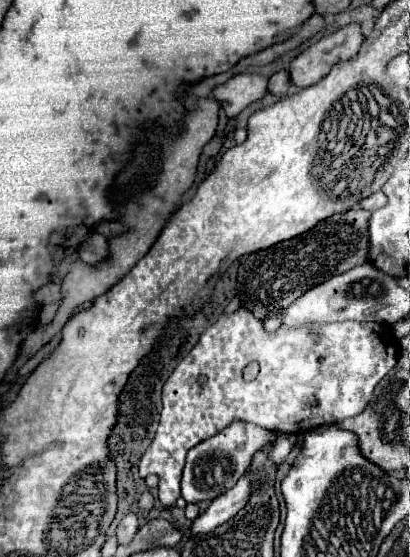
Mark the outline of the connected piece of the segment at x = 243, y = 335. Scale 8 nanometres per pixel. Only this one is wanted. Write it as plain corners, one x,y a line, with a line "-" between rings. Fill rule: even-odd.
240,308
232,314
222,314
218,322
200,336
200,342
188,352
188,356
178,364
178,368
164,384
158,434
140,460
140,478
156,474
160,480
160,502
164,506
174,506
180,498
180,478
186,454
202,440
216,436
234,420
252,422
272,432
276,430
282,434
302,434
310,428
358,416
370,402
374,386
394,368
394,364
394,338
390,330
378,322
334,322
296,328
280,326
274,334
268,334
262,326
262,320
256,318
248,308
-
252,360
260,362
260,374
256,380
244,382
242,370
-
202,376
206,378
204,384
200,384

